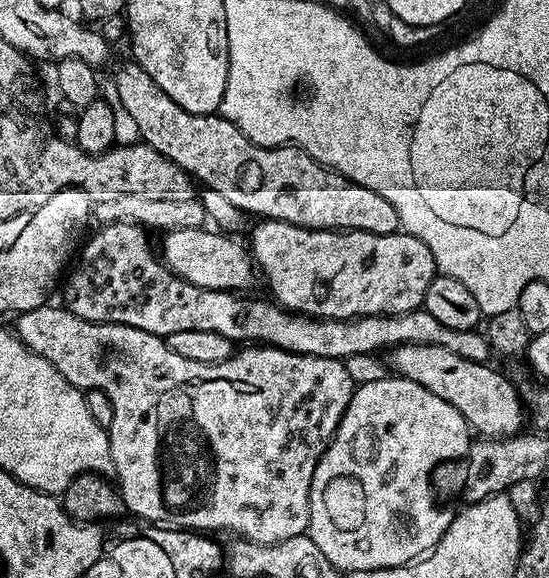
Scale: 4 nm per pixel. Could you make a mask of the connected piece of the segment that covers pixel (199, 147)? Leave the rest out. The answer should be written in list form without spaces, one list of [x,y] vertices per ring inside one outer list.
[[[133,59],[127,61],[127,65],[120,66],[112,73],[112,78],[124,108],[132,115],[139,127],[141,144],[152,147],[160,151],[160,155],[172,159],[172,163],[176,163],[176,167],[180,167],[189,177],[193,177],[199,186],[206,186],[217,194],[224,195],[236,208],[247,215],[255,213],[255,218],[258,219],[283,221],[305,229],[337,229],[339,231],[359,229],[372,235],[399,232],[396,207],[392,207],[392,203],[388,203],[384,195],[376,195],[376,191],[368,187],[360,187],[360,183],[350,181],[335,169],[326,168],[316,159],[312,159],[312,155],[297,149],[295,145],[273,147],[257,145],[248,139],[248,135],[244,135],[244,131],[240,131],[240,127],[236,127],[218,113],[184,111],[184,107],[180,107],[172,99],[168,99],[164,91],[160,91],[156,79],[152,79],[148,71],[138,66],[137,61]]]

